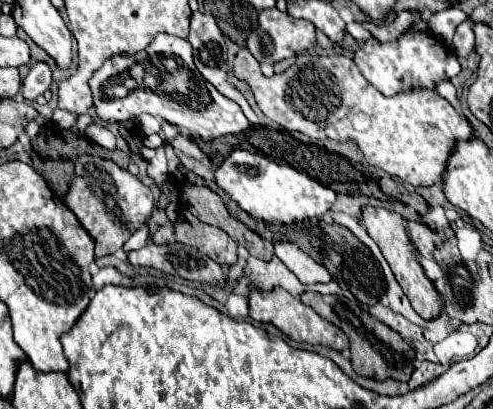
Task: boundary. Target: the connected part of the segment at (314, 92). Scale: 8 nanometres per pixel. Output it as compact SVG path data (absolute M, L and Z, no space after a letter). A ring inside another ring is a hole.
M243 48L235 56L233 72L237 78L249 82L255 100L267 118L281 122L287 130L303 132L309 138L321 134L341 142L353 140L371 166L381 168L391 176L399 176L413 186L431 186L441 182L453 144L471 138L473 132L467 118L463 118L437 92L411 90L387 98L373 88L355 62L343 54L317 56L303 52L285 72L267 78L259 70L259 62Z

